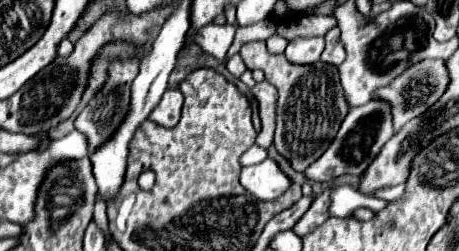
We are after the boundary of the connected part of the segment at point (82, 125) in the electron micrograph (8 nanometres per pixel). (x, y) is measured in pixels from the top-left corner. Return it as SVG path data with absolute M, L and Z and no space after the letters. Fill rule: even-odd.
M136 59L130 63L114 63L110 65L108 71L110 71L110 79L102 87L102 91L88 103L88 107L76 117L74 123L78 131L88 135L90 151L96 149L98 143L104 143L104 139L108 139L108 135L112 135L112 131L120 125L120 119L124 119L124 111L128 111L128 103L130 103L130 85L138 75L138 63Z

